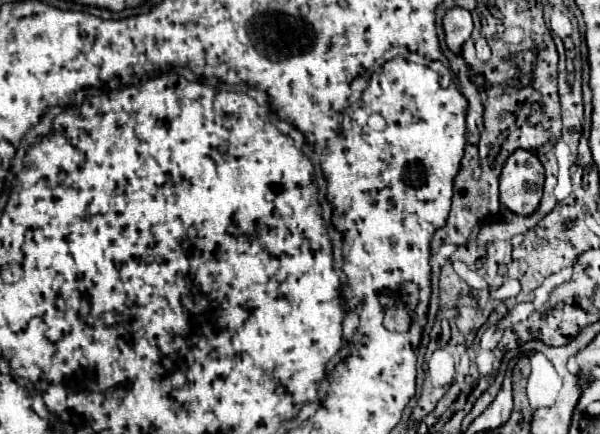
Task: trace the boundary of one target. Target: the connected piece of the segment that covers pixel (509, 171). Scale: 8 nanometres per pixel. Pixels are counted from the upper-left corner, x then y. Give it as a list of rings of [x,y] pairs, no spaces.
[[[516,149],[500,173],[500,201],[518,215],[536,211],[542,199],[544,167],[534,153]]]

